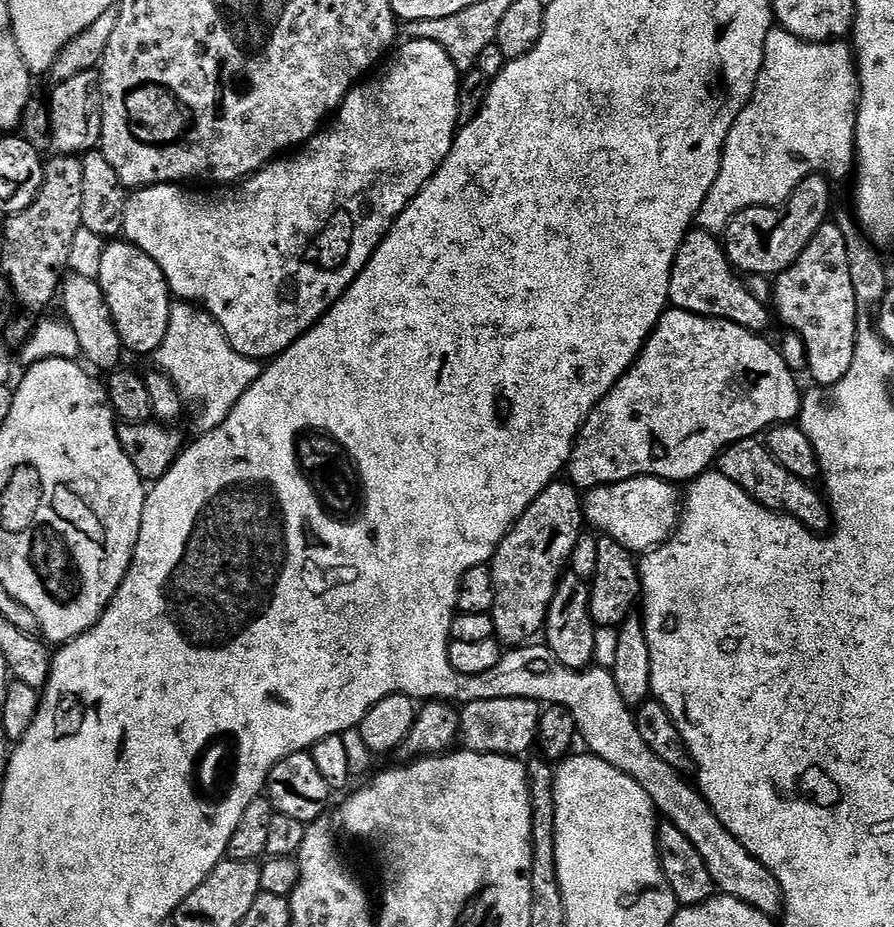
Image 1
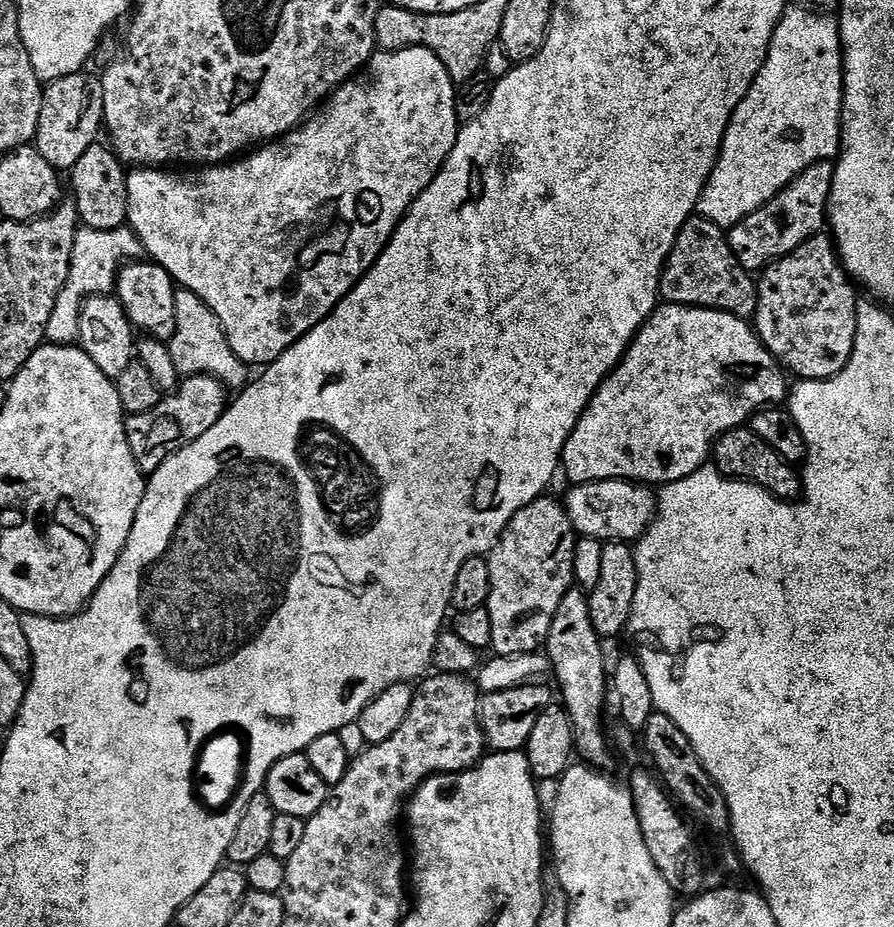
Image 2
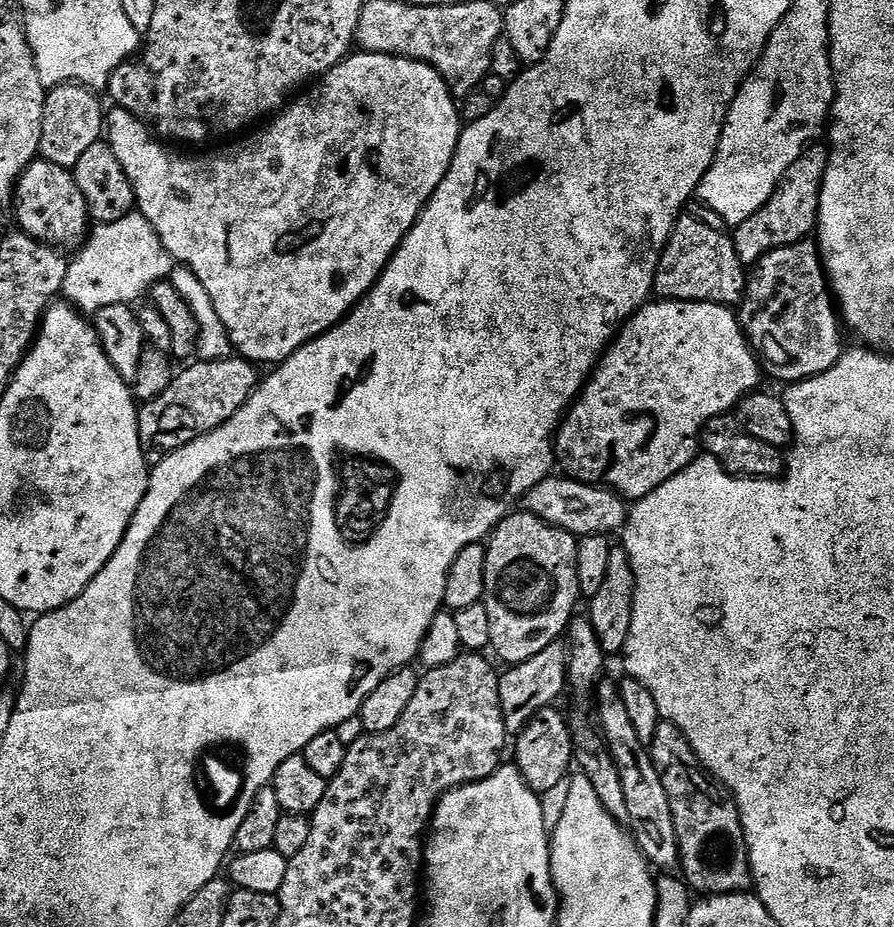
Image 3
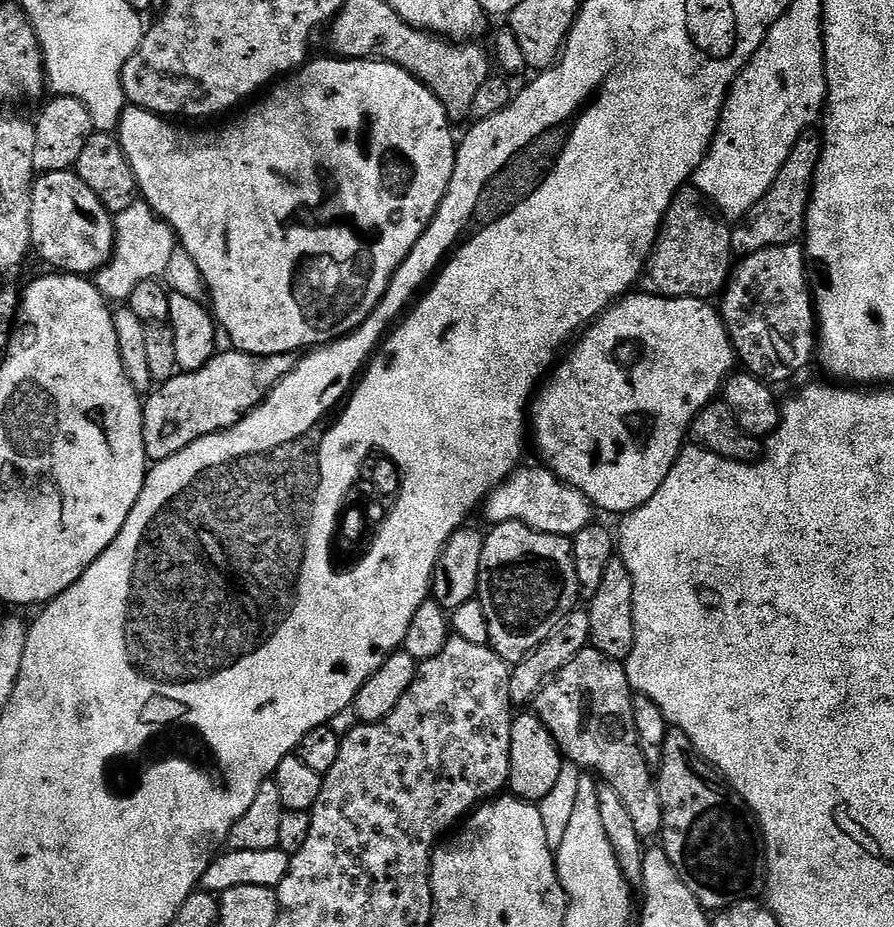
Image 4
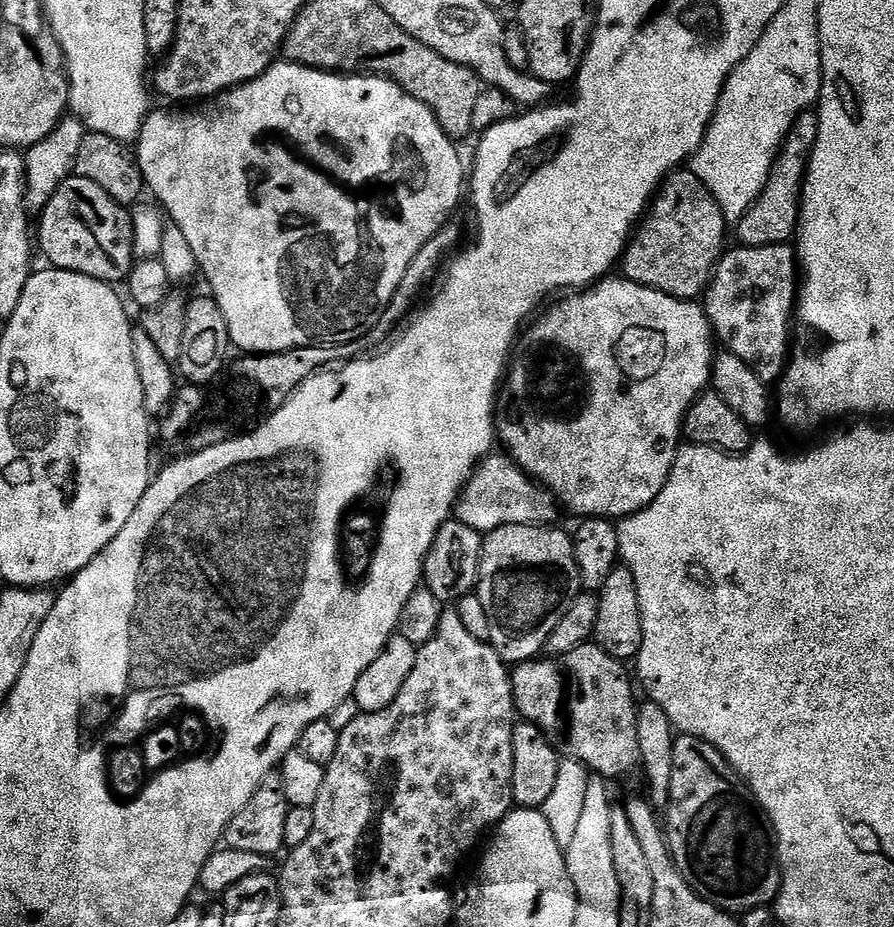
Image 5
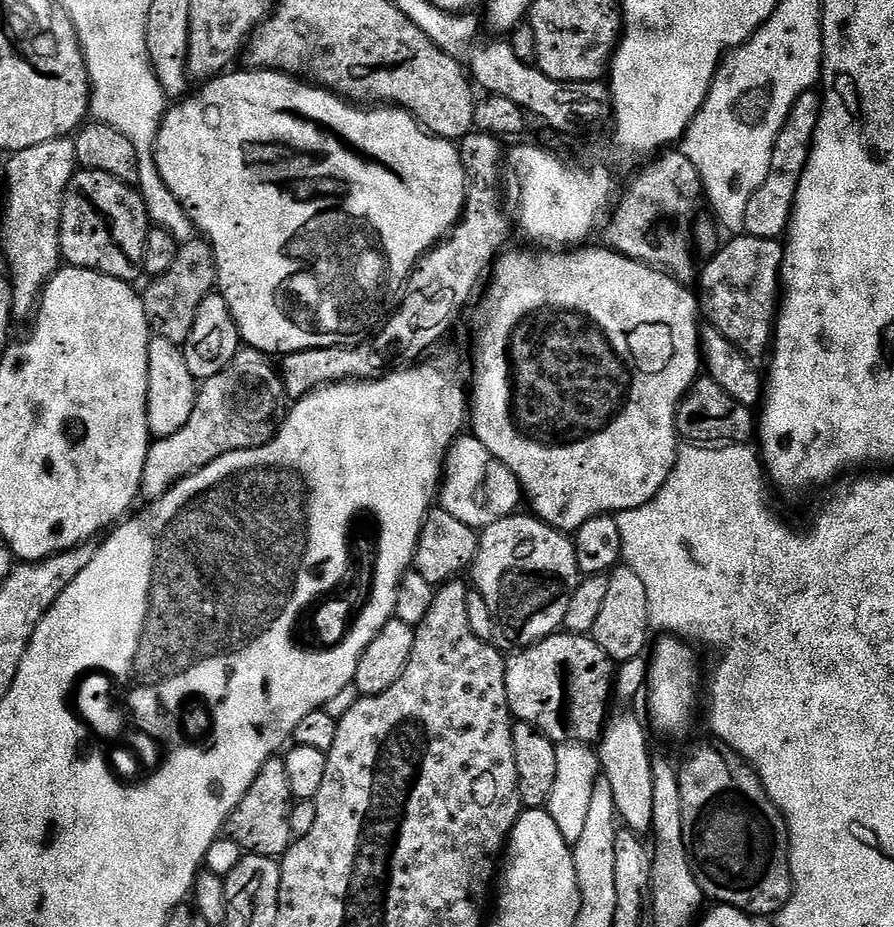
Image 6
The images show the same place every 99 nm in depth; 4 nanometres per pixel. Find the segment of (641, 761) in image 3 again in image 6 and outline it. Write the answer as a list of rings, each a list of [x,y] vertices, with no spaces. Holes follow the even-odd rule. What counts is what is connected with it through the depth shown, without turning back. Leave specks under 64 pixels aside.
[[[561,631],[547,636],[528,648],[513,651],[507,657],[504,669],[506,698],[513,717],[519,723],[534,726],[557,746],[569,742],[592,746],[604,735],[606,717],[610,712],[608,700],[610,704],[614,696],[614,662],[591,635],[574,636],[571,632]]]

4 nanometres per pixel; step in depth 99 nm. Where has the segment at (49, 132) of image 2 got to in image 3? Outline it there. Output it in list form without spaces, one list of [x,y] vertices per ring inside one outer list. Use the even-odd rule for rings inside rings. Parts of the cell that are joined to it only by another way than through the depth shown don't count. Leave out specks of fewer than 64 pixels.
[[[60,84],[45,95],[40,143],[43,159],[71,170],[87,148],[101,143],[106,132],[106,108],[96,96],[99,95],[83,84]]]

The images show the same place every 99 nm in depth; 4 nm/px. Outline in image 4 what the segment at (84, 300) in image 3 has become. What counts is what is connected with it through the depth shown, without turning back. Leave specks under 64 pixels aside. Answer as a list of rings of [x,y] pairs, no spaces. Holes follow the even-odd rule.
[[[142,198],[115,215],[116,236],[112,262],[100,268],[94,276],[94,283],[105,299],[110,302],[127,301],[131,291],[140,282],[161,279],[178,246],[176,233]]]

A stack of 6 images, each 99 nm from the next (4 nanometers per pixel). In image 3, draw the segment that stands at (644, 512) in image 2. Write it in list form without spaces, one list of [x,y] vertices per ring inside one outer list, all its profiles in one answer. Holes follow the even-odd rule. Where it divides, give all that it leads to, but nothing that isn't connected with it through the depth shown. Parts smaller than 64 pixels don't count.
[[[560,474],[547,476],[542,482],[538,482],[538,486],[531,488],[524,495],[522,508],[523,511],[534,514],[547,524],[566,530],[577,538],[619,533],[630,511],[624,497],[613,492],[611,488],[583,484],[580,480],[565,478]]]

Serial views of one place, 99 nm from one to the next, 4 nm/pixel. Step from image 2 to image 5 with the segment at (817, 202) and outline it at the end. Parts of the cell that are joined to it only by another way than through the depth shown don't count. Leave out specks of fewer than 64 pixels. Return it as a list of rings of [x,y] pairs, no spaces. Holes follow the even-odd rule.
[[[815,111],[803,112],[788,131],[784,144],[780,147],[776,161],[772,164],[770,178],[762,190],[762,194],[752,204],[750,210],[735,225],[734,232],[745,248],[758,246],[774,246],[789,243],[797,235],[800,227],[800,205],[804,195],[804,179],[808,176],[808,163],[814,150],[814,142],[818,142],[819,115]]]

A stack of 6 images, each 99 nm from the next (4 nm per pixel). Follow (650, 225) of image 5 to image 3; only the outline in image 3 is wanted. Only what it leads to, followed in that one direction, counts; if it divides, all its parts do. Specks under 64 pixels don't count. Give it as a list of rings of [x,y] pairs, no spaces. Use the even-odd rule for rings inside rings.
[[[704,208],[702,214],[704,220],[689,214],[681,214],[676,220],[656,267],[655,295],[665,300],[739,305],[744,299],[746,265],[738,258],[738,250],[734,250],[732,233],[724,219],[709,208]]]

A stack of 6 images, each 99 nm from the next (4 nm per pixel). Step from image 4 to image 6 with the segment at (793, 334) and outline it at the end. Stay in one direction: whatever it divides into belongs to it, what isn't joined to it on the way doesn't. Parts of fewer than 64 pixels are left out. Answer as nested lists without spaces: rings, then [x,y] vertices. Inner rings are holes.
[[[736,234],[698,272],[698,299],[703,319],[717,328],[753,362],[769,355],[774,344],[778,305],[782,299],[785,245],[747,234]]]

